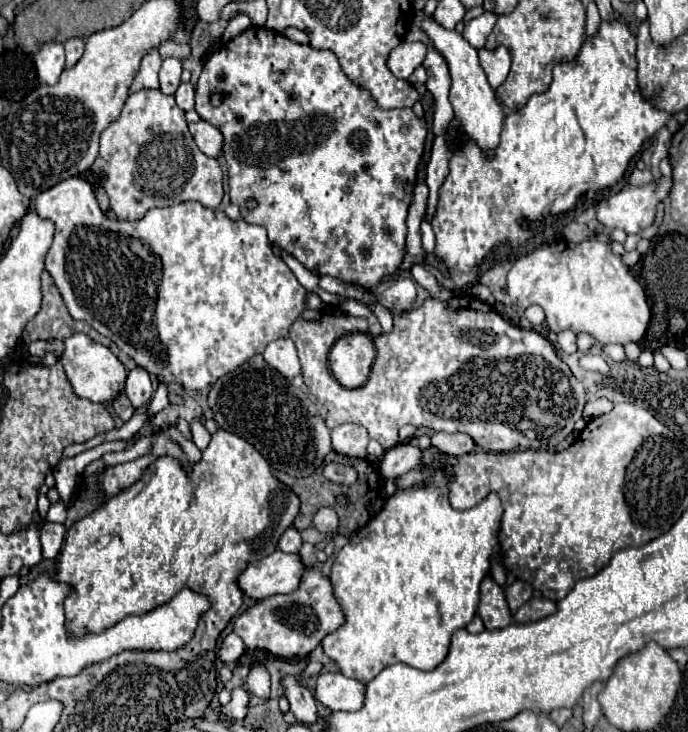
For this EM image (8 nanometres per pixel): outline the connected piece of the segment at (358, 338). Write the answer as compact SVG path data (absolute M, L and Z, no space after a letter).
M352 332L334 342L328 366L342 386L360 388L368 380L374 356L376 348L372 338L364 332Z

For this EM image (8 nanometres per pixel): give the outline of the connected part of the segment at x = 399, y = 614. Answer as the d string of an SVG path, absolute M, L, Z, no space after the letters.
M436 472L434 476L430 476L426 480L426 486L422 488L408 488L404 492L396 492L392 494L382 510L374 516L374 520L370 520L356 536L352 536L352 540L338 552L336 560L334 560L334 566L332 566L332 574L330 574L330 580L334 578L334 586L332 586L332 592L344 612L344 624L342 628L338 628L336 632L328 634L320 646L324 650L324 654L336 662L336 666L340 668L340 672L348 678L356 678L360 682L370 682L372 678L378 676L380 670L384 670L386 666L392 666L396 662L404 662L404 664L410 664L418 670L432 670L436 668L448 654L448 648L450 648L450 638L456 630L460 628L466 628L472 618L476 616L476 610L478 608L478 588L480 588L480 582L482 578L490 572L490 560L496 558L500 554L500 546L498 546L498 528L500 528L500 518L502 518L502 506L500 506L500 498L496 494L488 494L486 500L482 500L478 506L470 508L470 510L454 510L448 502L448 488L446 488L446 474L444 472Z

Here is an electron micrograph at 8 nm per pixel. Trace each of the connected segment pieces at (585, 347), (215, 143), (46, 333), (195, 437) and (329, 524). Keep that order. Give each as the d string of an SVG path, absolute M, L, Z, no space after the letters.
M584 332L576 334L576 344L578 344L578 352L580 352L580 354L584 354L584 352L588 352L588 350L598 350L596 340L592 340L592 336L588 336L588 334L584 334Z
M200 120L200 122L196 122L196 124L190 124L190 132L192 132L194 140L196 140L196 146L198 146L204 154L216 158L216 156L222 152L222 134L220 134L220 130L218 130L216 126L212 126L210 122Z
M46 270L42 272L42 294L44 298L40 312L26 324L26 332L32 340L40 340L40 338L64 340L86 328L82 322L76 322L68 314L58 288L54 286L54 280Z
M198 418L198 420L194 420L192 422L192 442L200 448L200 450L204 450L206 446L208 446L208 442L210 442L210 432L204 428L204 424L202 424L202 420Z
M323 507L314 516L314 528L322 534L336 534L336 526L338 526L338 516L334 512L334 508Z

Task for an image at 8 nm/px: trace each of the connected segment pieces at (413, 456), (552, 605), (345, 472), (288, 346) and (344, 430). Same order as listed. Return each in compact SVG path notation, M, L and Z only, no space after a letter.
M400 442L394 448L386 450L382 456L382 462L378 464L378 470L384 478L398 478L406 474L412 468L418 468L422 464L422 450L412 442Z
M532 598L530 602L526 602L516 614L514 614L514 622L536 622L542 620L550 614L556 612L556 602L548 600L548 598Z
M336 462L325 464L323 475L333 482L347 486L353 484L358 479L354 468Z
M280 338L280 340L270 342L264 350L264 358L272 368L276 368L288 380L292 380L296 376L302 376L298 352L296 352L296 346L290 338Z
M342 424L332 430L332 448L350 458L366 458L368 432L360 424Z

